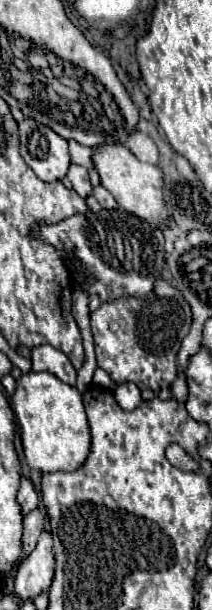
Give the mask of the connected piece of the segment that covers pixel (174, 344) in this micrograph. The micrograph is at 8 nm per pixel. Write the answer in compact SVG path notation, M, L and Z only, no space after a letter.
M159 279L155 283L153 293L149 297L137 299L137 297L121 297L115 301L109 301L101 305L97 311L91 313L91 331L95 339L95 355L97 365L109 373L113 383L137 383L139 389L153 389L155 393L161 387L169 387L175 381L177 371L177 353L181 347L181 341L189 333L191 327L191 307L183 299L181 291L169 285L165 279Z

